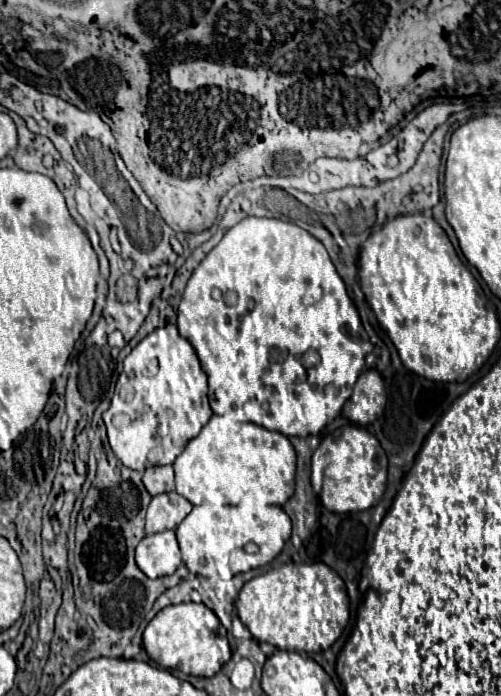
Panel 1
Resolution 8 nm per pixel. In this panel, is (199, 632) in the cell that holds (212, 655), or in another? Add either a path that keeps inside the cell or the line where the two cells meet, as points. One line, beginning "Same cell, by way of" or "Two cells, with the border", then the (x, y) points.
Same cell, by way of (205, 644)

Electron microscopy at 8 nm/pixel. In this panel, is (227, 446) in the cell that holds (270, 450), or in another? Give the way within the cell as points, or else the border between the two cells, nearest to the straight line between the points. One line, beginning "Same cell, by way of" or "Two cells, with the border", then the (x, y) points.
Same cell, by way of (249, 453)

